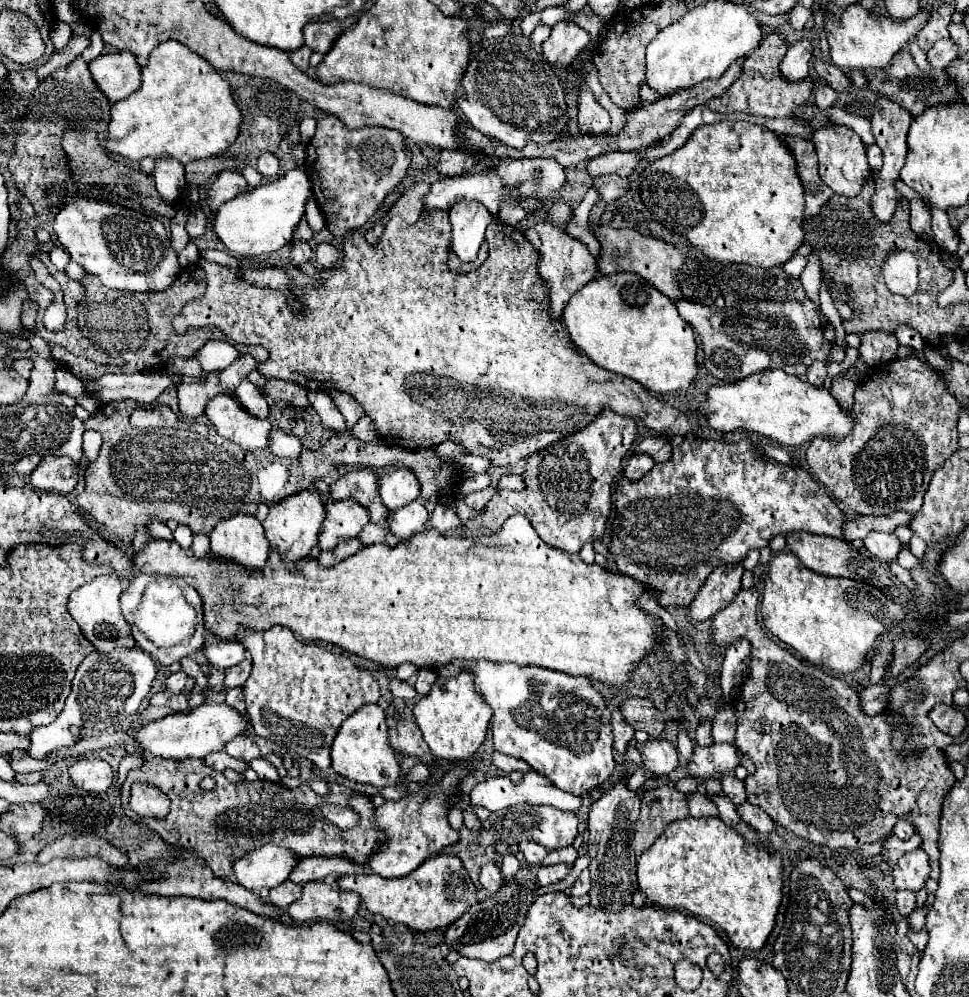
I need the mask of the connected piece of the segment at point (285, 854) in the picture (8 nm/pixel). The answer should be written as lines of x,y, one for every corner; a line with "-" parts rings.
267,843
261,849
255,849
241,857
235,863
235,877
239,885
249,891
259,891
263,887
273,889
285,883
291,875
291,869
299,863
301,857
291,853
285,847

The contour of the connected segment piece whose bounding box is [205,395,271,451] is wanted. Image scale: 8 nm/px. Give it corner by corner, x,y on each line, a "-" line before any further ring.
213,397
205,407
205,415
215,425
221,437
231,439
241,449
257,451
267,447
271,423
267,419
257,419
251,413
247,413
233,397

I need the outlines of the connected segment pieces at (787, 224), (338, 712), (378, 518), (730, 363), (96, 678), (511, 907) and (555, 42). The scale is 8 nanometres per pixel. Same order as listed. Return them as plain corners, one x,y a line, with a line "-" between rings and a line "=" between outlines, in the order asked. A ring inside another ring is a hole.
749,121
703,125
675,153
645,167
645,207
657,221
651,237
677,245
677,235
681,235
705,255
723,263
777,267
789,261
805,239
803,195
797,163
787,143
773,131
=
243,627
240,628
242,643
251,651
252,670
247,683
243,685
247,713
251,717
251,727
255,735
285,745
287,749
295,751
297,755
313,761
317,767
329,767
331,743
335,739
337,729
341,723
353,715
363,703
377,703
379,701
379,685
371,677
369,671
359,669
351,663
347,653
331,653
315,643
301,643
289,629
271,627
269,631
255,633
=
371,469
347,471
331,485
331,499
345,499
345,497
351,497
359,501
363,507
367,507
371,513
371,523
387,525
385,521
387,507
381,503
377,477
=
803,297
803,301
795,301
795,299
765,299
763,303
735,301
731,307
725,309
703,307
691,301
675,301
675,305
679,315
693,327
693,331
701,339
705,351
705,367
713,377
725,383
735,383
739,379
745,379
747,375
765,369
783,369
787,375
799,375
803,379
805,371
815,361
827,361
831,353
831,341
823,337
821,315
817,311
815,301
809,297
=
139,647
115,649
111,653
93,651
79,665
73,679
73,689
59,717
51,725
35,727
31,731
31,747
27,751
29,757
45,759
55,749
73,745
73,729
105,731
107,727
129,719
133,713
137,713
141,701
149,695
155,675
157,675
155,661
=
521,867
515,877
507,879
501,887
499,893
489,895
485,901
479,901
473,905
455,925
451,925
445,931
445,943
449,949
455,949
459,955
473,957
473,959
483,959
483,961
495,961
507,953
513,951
515,939
519,929
523,927
527,909
535,901
535,891
539,883
537,877
529,867
=
557,23
543,43
543,55
555,69
569,69
591,47
591,35
575,23

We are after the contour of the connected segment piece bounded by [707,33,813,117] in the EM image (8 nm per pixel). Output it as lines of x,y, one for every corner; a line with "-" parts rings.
775,33
765,35
765,39
759,43
759,47
745,59
743,71
739,79
723,93
723,97
715,97
707,103
711,111
717,113
749,113
749,115
761,115
761,117
789,117
797,107
805,105
813,93
813,81
803,79
797,83
787,83
779,73
779,63
785,57
785,41
777,37

